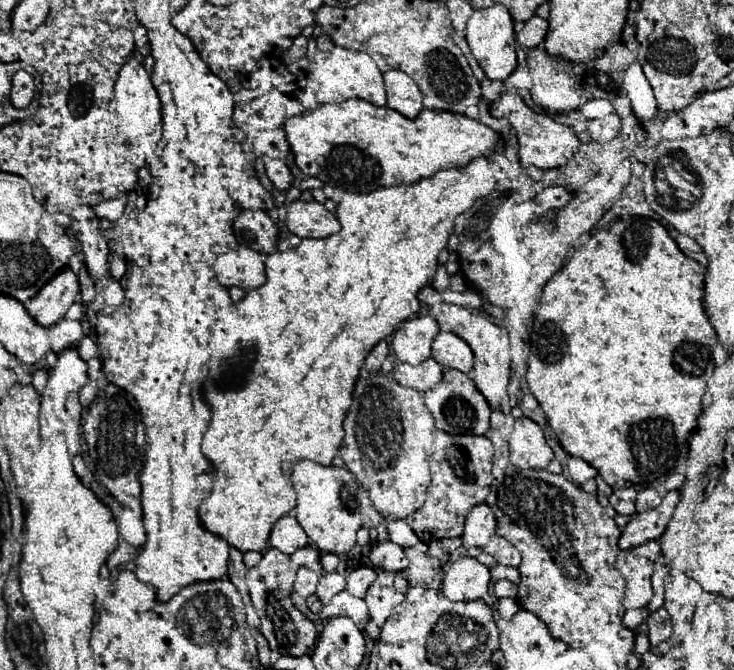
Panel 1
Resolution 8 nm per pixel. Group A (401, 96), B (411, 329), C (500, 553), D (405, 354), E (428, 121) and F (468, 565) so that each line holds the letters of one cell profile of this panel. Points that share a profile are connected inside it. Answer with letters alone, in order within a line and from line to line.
A
B D
C
E
F

